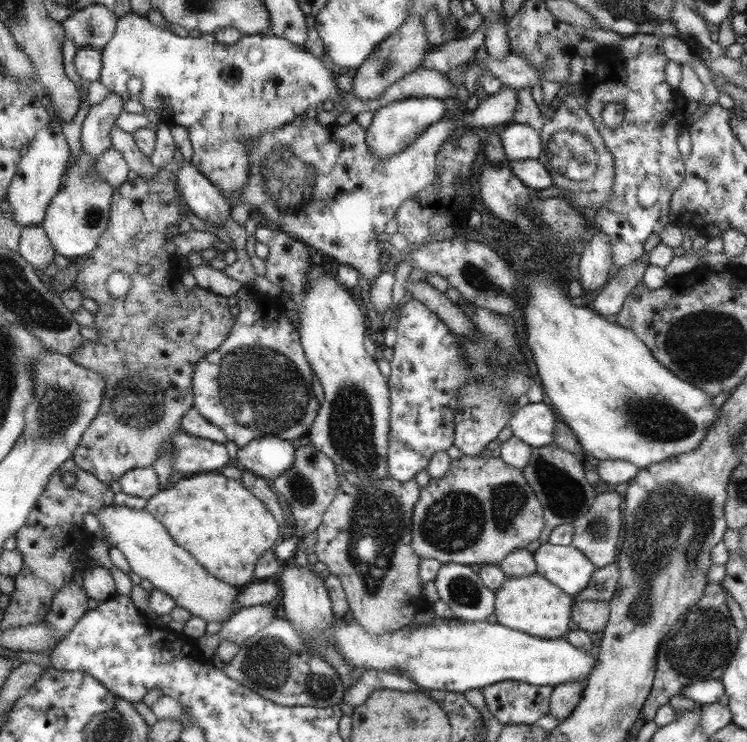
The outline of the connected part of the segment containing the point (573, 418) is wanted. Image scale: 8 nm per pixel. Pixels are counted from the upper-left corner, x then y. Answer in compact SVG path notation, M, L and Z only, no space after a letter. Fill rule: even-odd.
M528 272L527 282L525 282L525 292L528 292L528 299L525 299L525 308L521 307L521 316L523 316L523 332L525 336L525 348L531 352L533 362L537 368L539 380L541 380L542 392L550 400L551 408L559 414L560 419L571 429L576 436L577 442L581 445L585 454L589 458L601 460L626 460L637 465L638 468L647 467L653 463L663 462L665 459L672 458L691 451L699 446L700 440L704 439L708 428L716 422L716 416L719 410L711 406L711 396L708 396L704 389L697 388L696 385L689 384L688 381L681 380L670 369L667 369L652 355L650 349L643 343L640 337L632 329L625 328L624 325L611 324L605 318L593 314L587 307L577 308L569 302L567 295L563 296L557 284L551 278L543 278L541 272Z

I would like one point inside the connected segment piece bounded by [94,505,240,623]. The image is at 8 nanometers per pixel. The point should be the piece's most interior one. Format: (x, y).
(148, 548)

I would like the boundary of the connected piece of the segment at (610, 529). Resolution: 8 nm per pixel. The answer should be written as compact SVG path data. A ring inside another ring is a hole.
M613 490L596 493L595 500L589 511L572 523L572 540L570 546L580 550L589 561L597 568L605 567L615 560L615 544L619 538L619 526L621 526L621 498Z

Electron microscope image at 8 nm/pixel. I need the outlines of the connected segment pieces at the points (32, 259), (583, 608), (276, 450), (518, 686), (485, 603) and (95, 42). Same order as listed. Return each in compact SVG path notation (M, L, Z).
M40 226L20 229L16 250L33 268L43 271L52 262L53 247Z
M577 601L572 610L573 624L586 633L601 632L607 624L608 612L608 602Z
M263 437L237 449L235 460L239 468L256 477L274 479L292 467L294 449L287 440Z
M505 680L483 687L480 692L499 724L529 725L548 714L552 687Z
M441 563L436 578L432 581L437 591L437 598L451 610L451 618L483 622L494 612L494 592L485 588L478 574L468 566L455 563Z
M91 4L59 23L65 38L73 42L78 50L87 48L101 52L116 34L117 18L103 4Z

